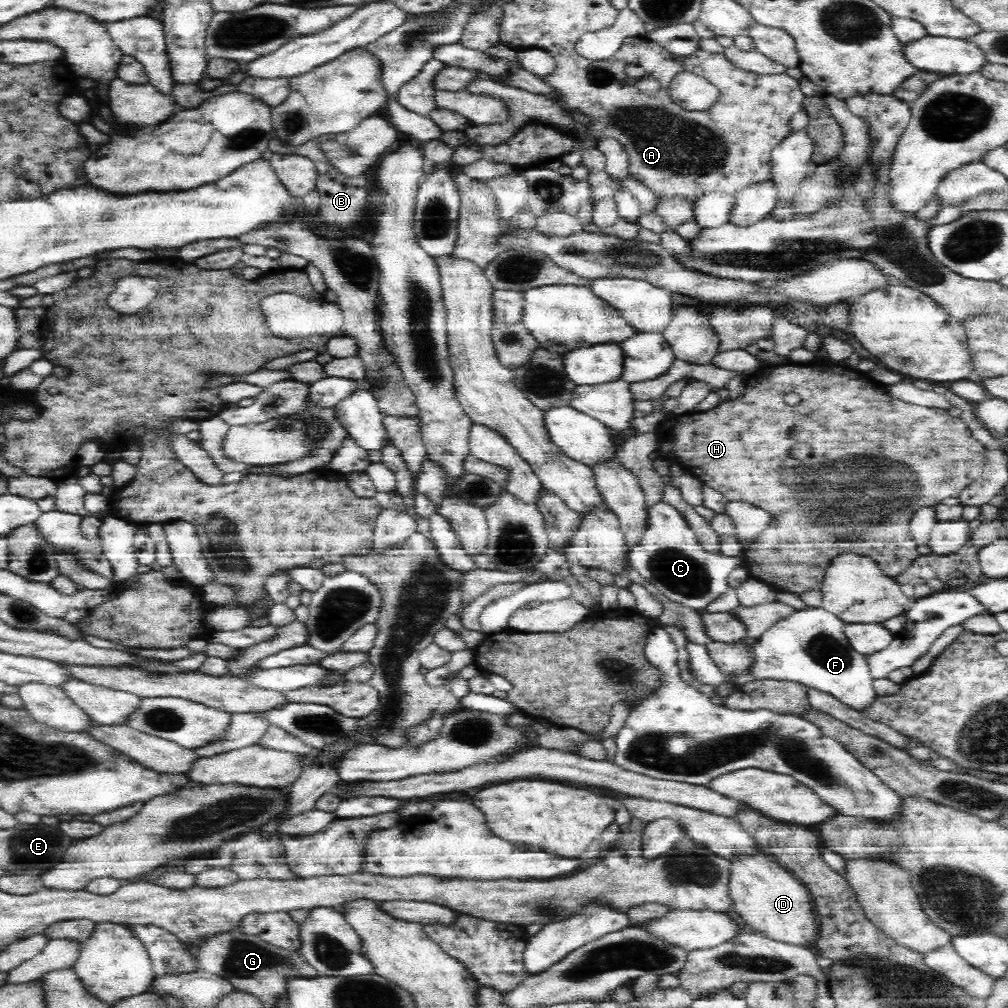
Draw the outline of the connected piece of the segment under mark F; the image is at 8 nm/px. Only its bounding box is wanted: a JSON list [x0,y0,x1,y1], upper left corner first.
[751,606,879,711]

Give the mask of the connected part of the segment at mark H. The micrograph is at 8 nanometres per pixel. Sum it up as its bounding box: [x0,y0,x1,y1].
[655,366,986,596]

